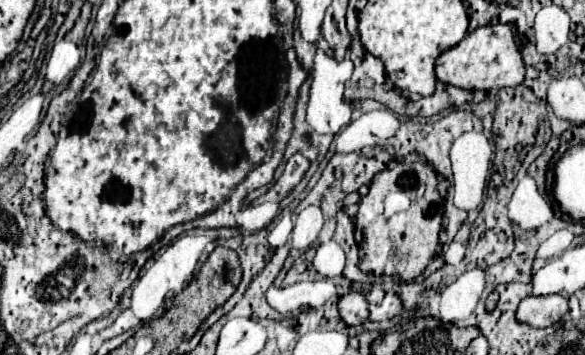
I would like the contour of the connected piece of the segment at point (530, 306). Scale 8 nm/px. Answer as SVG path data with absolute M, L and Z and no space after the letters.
M546 295L546 297L526 297L516 311L516 319L520 323L532 327L550 327L558 323L568 313L568 301L562 295Z

